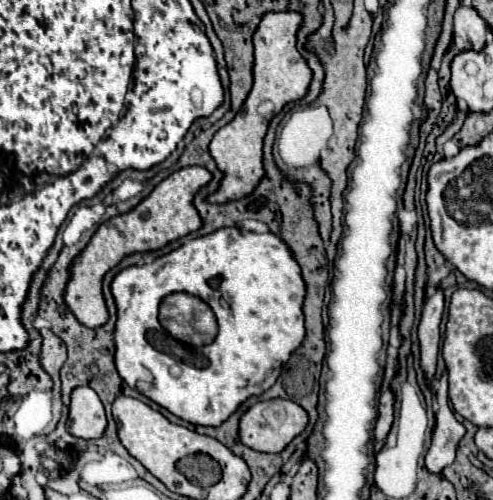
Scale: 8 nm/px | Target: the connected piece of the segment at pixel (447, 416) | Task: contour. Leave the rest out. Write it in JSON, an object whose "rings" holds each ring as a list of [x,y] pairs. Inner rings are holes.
{"rings":[[[444,372],[439,380],[440,386],[437,390],[437,426],[433,432],[433,440],[429,446],[429,452],[425,456],[425,464],[431,472],[439,474],[445,466],[453,464],[457,446],[461,438],[465,436],[465,426],[459,422],[453,412],[449,410],[448,397],[448,375]]]}

